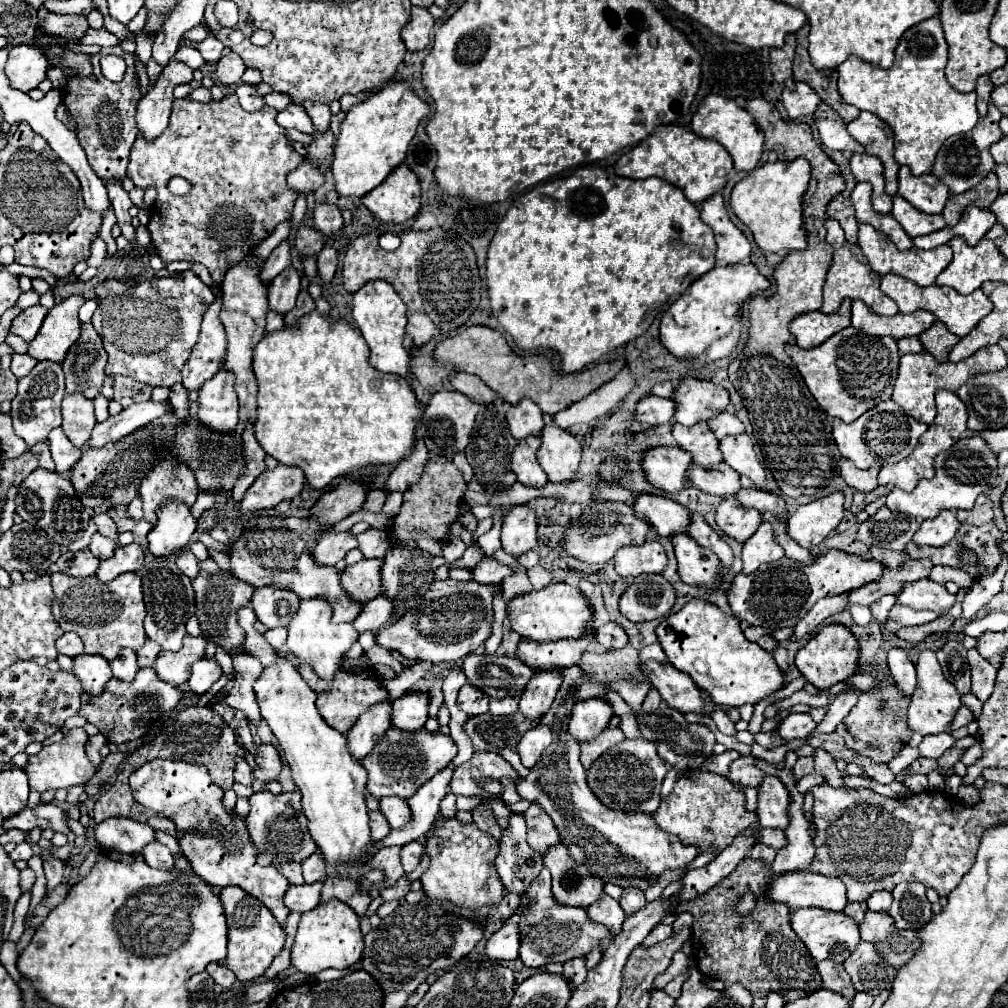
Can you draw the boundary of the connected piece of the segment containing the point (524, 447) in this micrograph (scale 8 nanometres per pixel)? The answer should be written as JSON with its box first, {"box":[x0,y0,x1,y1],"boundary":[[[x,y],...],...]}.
{"box":[510,436,548,488],"boundary":[[[530,436],[516,446],[510,460],[512,472],[518,476],[518,482],[530,488],[544,488],[548,482],[548,476],[536,458],[538,448],[540,448],[540,438]]]}

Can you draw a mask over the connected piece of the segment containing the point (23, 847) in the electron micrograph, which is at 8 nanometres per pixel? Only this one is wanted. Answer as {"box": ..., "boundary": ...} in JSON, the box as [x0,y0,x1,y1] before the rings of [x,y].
{"box":[10,842,32,860],"boundary":[[[28,842],[18,844],[18,846],[10,852],[10,858],[12,858],[12,860],[30,860],[30,858],[32,858],[32,846],[30,846]]]}

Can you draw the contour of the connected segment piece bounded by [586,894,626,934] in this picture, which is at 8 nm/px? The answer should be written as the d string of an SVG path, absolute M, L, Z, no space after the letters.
M602 896L598 902L594 902L592 906L588 906L588 918L592 922L602 922L604 926L610 928L612 934L620 934L622 930L622 922L626 920L626 914L622 910L622 906L618 904L618 900L610 898L610 896Z

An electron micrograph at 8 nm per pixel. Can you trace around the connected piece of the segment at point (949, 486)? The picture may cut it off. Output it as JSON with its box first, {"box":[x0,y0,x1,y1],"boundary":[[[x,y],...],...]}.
{"box":[886,436,998,522],"boundary":[[[980,436],[962,438],[934,458],[934,470],[936,470],[934,478],[920,480],[912,492],[894,488],[886,496],[886,506],[890,510],[920,518],[920,522],[934,518],[944,508],[946,510],[960,510],[960,508],[970,510],[974,506],[976,496],[996,482],[996,468],[998,468],[996,454],[988,450],[986,442]]]}

